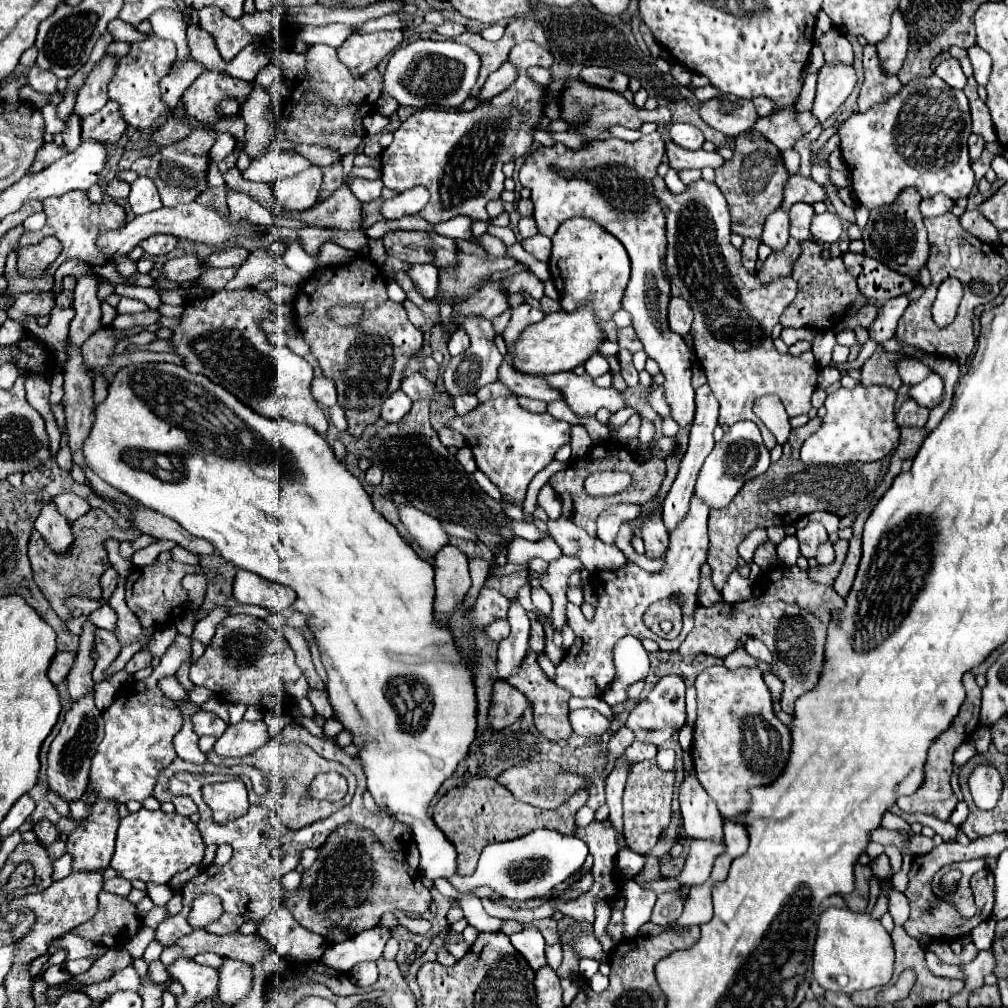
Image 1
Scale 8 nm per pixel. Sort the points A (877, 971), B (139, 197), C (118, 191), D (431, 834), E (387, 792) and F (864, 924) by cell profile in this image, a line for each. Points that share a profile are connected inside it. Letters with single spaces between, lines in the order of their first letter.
A F
B
C
D E

